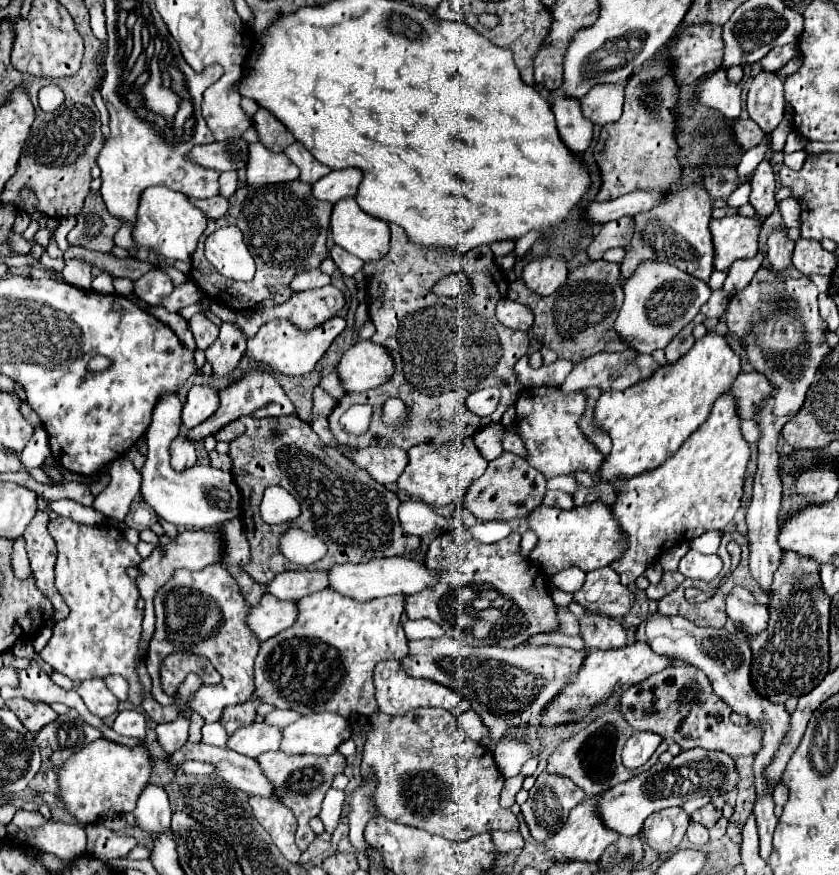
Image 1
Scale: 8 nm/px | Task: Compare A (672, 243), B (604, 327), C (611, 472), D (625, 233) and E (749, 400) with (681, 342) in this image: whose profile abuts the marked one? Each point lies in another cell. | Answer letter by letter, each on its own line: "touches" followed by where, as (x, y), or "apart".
A: apart
B: apart
C: touches (683, 354)
D: apart
E: apart

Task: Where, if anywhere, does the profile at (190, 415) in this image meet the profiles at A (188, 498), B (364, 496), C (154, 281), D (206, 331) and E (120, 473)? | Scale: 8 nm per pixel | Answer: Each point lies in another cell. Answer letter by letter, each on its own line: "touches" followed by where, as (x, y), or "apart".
A: touches (180, 416)
B: apart
C: apart
D: apart
E: apart

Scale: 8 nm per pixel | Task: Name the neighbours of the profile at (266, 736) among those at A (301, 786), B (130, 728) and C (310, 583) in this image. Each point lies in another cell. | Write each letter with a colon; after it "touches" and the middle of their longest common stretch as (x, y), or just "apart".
A: touches (266, 751)
B: apart
C: apart

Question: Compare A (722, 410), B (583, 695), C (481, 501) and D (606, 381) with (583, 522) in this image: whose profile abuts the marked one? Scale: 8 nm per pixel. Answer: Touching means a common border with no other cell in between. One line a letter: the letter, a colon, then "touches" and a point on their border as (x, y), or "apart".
A: touches (621, 531)
B: apart
C: touches (532, 510)
D: apart

